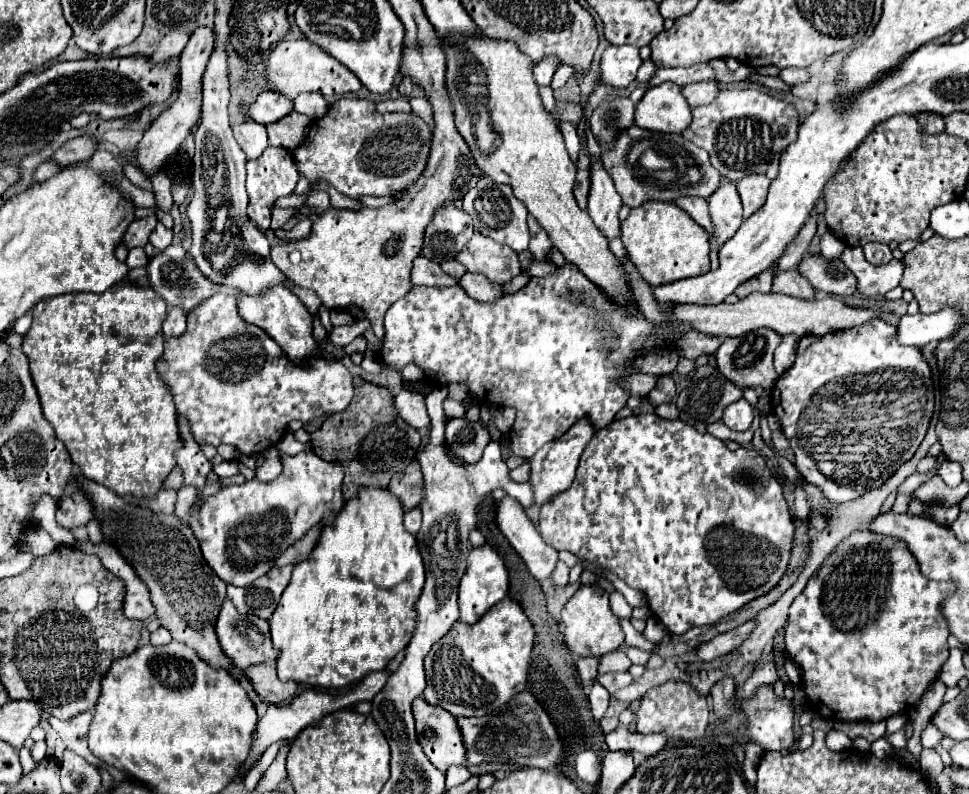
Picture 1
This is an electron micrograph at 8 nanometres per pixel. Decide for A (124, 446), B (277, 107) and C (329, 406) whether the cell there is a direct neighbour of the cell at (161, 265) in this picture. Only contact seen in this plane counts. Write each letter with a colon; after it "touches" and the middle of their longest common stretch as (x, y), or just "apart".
A: touches (159, 296)
B: apart
C: touches (202, 303)

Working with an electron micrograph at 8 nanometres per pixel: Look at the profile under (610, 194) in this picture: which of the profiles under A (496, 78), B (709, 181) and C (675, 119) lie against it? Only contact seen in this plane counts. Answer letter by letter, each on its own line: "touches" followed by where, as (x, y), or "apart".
A: touches (596, 225)
B: touches (612, 182)
C: apart

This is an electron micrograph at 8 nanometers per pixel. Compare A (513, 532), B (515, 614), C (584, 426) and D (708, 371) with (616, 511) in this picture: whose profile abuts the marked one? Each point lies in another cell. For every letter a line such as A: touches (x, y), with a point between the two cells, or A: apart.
A: touches (545, 541)
B: apart
C: touches (574, 475)
D: touches (686, 423)

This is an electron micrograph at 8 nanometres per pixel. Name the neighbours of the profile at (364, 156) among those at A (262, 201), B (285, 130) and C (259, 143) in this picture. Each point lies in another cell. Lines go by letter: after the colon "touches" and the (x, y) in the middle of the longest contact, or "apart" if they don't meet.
A: touches (295, 165)
B: touches (304, 137)
C: apart

